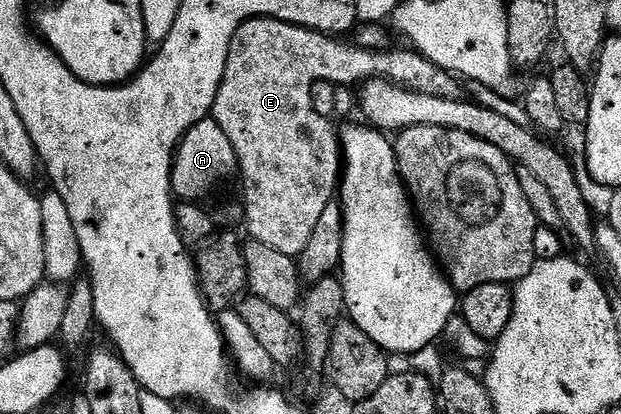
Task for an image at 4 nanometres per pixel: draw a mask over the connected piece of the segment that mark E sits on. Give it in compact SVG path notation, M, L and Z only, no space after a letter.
M249 18L247 22L243 22L241 26L233 31L230 47L228 48L228 60L224 68L224 80L220 84L220 92L216 92L212 117L224 130L225 135L228 136L228 140L231 141L235 149L235 156L238 158L238 170L240 171L240 177L242 176L242 194L246 197L246 202L244 201L244 226L250 229L248 234L251 239L266 244L271 248L276 248L285 256L297 259L298 255L304 252L304 248L308 248L308 240L312 237L312 232L315 230L317 222L320 221L324 208L328 208L328 204L335 201L336 191L340 186L340 175L344 169L344 159L340 149L340 134L336 126L334 130L333 125L335 123L331 119L320 116L313 108L312 86L314 82L330 81L335 84L355 82L355 84L358 84L372 72L375 78L387 78L389 82L395 82L397 86L415 90L424 96L440 96L444 100L463 100L464 86L458 75L450 74L444 68L432 64L432 60L428 60L413 48L405 49L395 50L395 48L390 48L385 52L362 50L361 47L351 44L349 41L346 43L346 40L339 40L337 37L322 34L318 30L306 30L303 26L293 26L287 22L281 22L279 18Z

